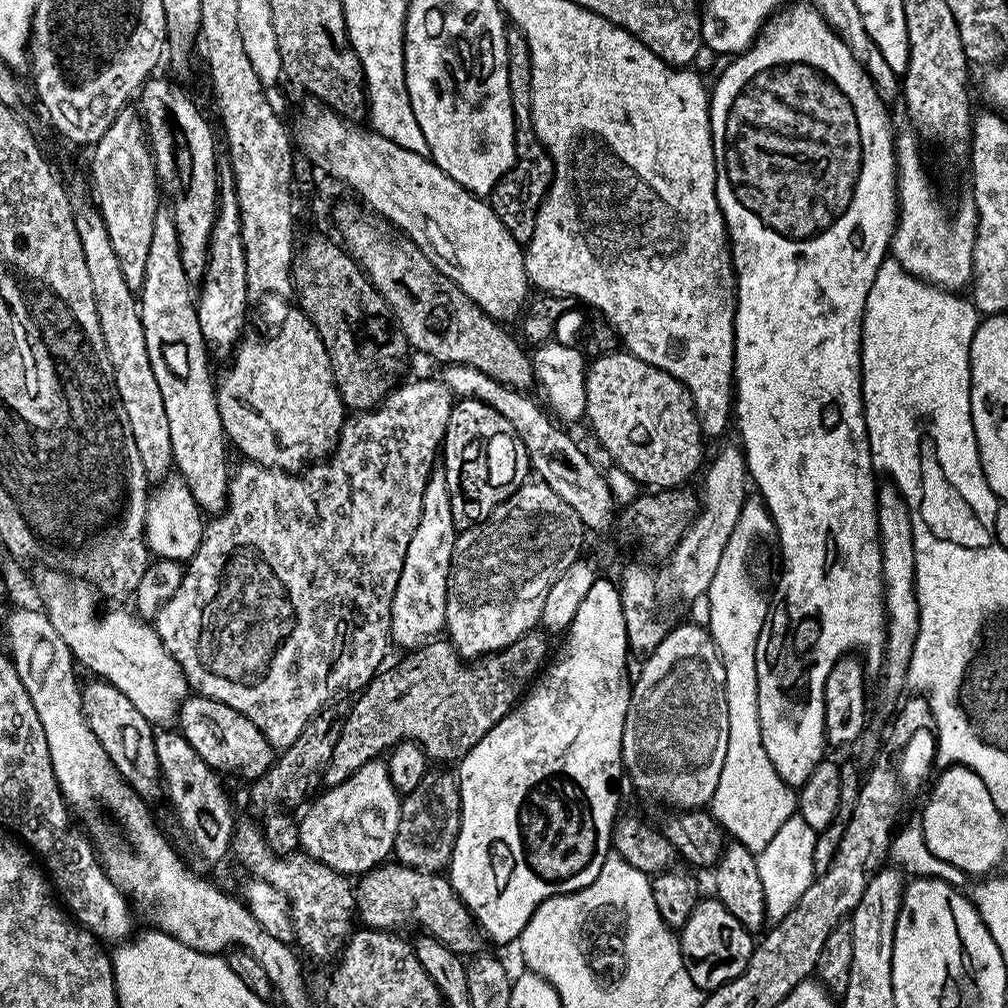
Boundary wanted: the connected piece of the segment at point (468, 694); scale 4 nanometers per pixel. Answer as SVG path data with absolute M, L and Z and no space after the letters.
M533 630L528 632L522 638L518 638L514 641L510 647L505 648L502 652L493 652L483 658L477 659L475 662L469 662L467 659L461 657L460 653L452 647L451 643L444 638L436 638L431 642L424 645L423 648L419 649L415 653L416 656L413 658L409 664L400 664L397 668L392 668L387 672L387 670L381 670L364 685L362 691L359 693L360 696L352 704L352 709L347 709L344 725L340 731L340 737L338 742L334 746L334 754L332 755L332 763L329 764L328 768L324 771L323 783L325 785L331 786L334 784L341 784L346 782L348 776L355 774L359 768L366 766L371 760L377 759L381 755L380 751L385 748L385 750L391 750L397 743L401 740L413 740L418 743L423 749L425 755L428 757L429 761L436 762L436 760L453 760L453 762L459 762L464 759L464 756L470 750L474 750L474 746L478 746L478 742L482 742L482 738L490 729L501 720L501 718L506 715L506 713L511 712L514 705L523 697L526 689L529 687L530 682L537 679L538 673L541 671L542 665L549 659L550 648L548 652L548 640L549 637L545 635L543 631Z

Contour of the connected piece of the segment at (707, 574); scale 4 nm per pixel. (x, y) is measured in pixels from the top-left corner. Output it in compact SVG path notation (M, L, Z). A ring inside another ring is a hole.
M736 442L728 444L707 465L704 476L704 492L700 496L700 513L686 530L684 537L678 542L672 555L667 557L668 588L676 596L684 600L692 600L695 596L703 597L707 593L710 582L714 582L714 574L718 574L718 562L722 558L722 550L726 550L726 542L730 542L730 534L734 534L734 526L738 515L748 497L747 464L743 447Z

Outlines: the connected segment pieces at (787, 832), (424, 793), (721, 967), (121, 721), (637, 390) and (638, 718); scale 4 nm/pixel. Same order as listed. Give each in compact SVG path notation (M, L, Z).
M799 814L782 824L777 834L774 834L766 848L757 855L759 878L765 891L768 920L776 923L793 909L802 895L815 880L813 870L814 843L819 833L807 825Z
M429 770L417 788L403 797L394 856L408 868L423 872L447 869L460 829L460 785L448 772Z
M715 898L701 899L697 903L695 910L690 914L690 918L686 921L684 927L679 929L678 936L680 936L678 956L684 961L687 979L705 994L713 992L715 988L722 987L723 984L730 982L734 978L738 978L738 974L742 974L746 970L746 966L752 957L754 947L753 933L747 932L742 926L742 922L738 922L738 918L734 918L734 914L730 914L730 910L726 910L726 906L722 906L719 900Z
M92 678L89 681L89 684L85 683L81 687L80 693L82 694L82 710L86 714L86 722L90 726L90 730L94 730L94 738L98 738L98 742L102 742L102 750L106 750L110 762L114 762L114 766L120 771L120 777L131 786L132 791L141 800L152 802L152 799L159 792L161 795L162 792L162 777L160 775L154 725L146 719L142 710L138 710L138 706L134 706L134 702L130 702L130 698L126 698L126 694L122 694L122 690L118 690L107 680Z
M627 350L608 352L604 356L596 356L593 361L593 364L591 361L586 368L586 424L592 427L597 442L608 451L609 461L625 471L640 486L649 484L649 489L652 490L687 485L688 479L696 471L699 473L705 463L706 443L687 386L669 372L642 362Z
M680 624L676 629L665 631L660 644L647 653L644 669L640 672L640 677L635 677L631 685L632 697L630 706L626 710L626 726L622 730L622 758L626 769L627 779L632 779L632 784L644 796L649 796L652 800L661 800L664 804L669 804L672 810L703 809L709 803L718 790L718 778L722 778L722 766L726 762L726 746L730 738L730 714L728 713L729 697L726 694L726 670L723 662L720 661L720 652L712 641L712 634L707 627L696 624Z

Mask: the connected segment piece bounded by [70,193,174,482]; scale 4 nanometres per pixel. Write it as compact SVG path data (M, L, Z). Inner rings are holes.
M73 193L72 217L79 241L85 255L86 270L89 271L93 287L95 305L103 341L110 355L111 368L114 370L115 386L122 398L127 418L131 424L131 434L141 455L143 470L154 482L163 481L173 469L172 447L170 446L170 424L166 417L162 394L151 369L150 356L146 349L146 338L142 329L139 303L134 290L122 277L122 268L110 236L106 231L105 220L100 209L80 194Z

